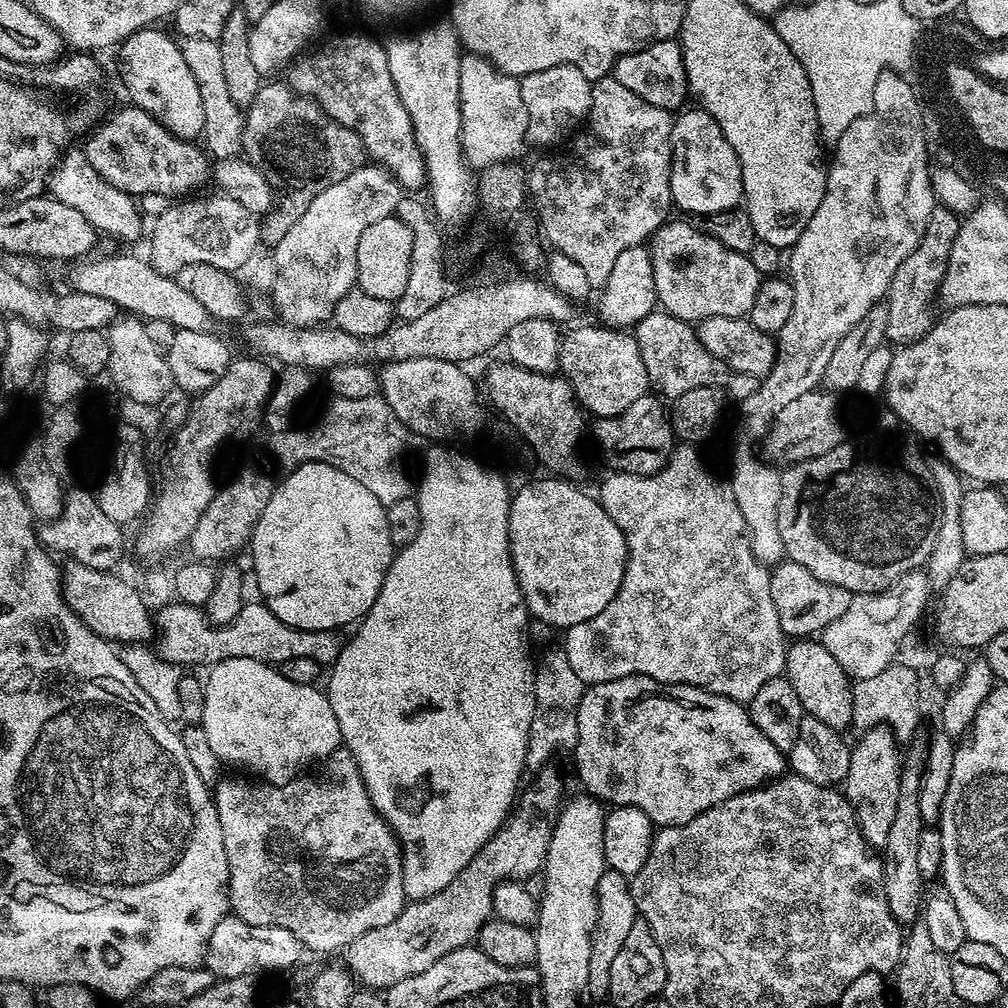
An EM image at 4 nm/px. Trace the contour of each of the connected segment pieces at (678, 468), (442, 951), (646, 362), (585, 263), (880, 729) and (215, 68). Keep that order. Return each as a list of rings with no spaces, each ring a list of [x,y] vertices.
[[[680,446],[673,451],[672,457],[668,459],[668,465],[654,476],[613,471],[608,474],[612,476],[606,477],[600,484],[600,492],[598,491],[600,505],[604,507],[606,514],[610,514],[610,518],[614,518],[618,530],[622,530],[628,543],[628,561],[622,586],[618,594],[614,594],[610,606],[606,606],[602,614],[594,614],[594,618],[578,622],[578,626],[563,633],[563,652],[569,659],[571,669],[585,685],[601,684],[627,676],[645,676],[663,684],[689,684],[731,700],[747,702],[754,698],[754,694],[758,694],[758,690],[762,690],[766,682],[770,682],[785,671],[786,637],[778,622],[778,610],[774,610],[774,598],[770,598],[771,571],[756,560],[754,550],[748,541],[746,522],[742,518],[742,510],[738,510],[738,502],[734,498],[731,483],[725,477],[723,480],[714,469],[708,468],[707,462],[700,457],[700,452],[701,449],[696,446]]]
[[[542,767],[535,773],[536,781],[533,782],[532,788],[525,787],[519,793],[503,828],[489,838],[486,846],[482,846],[478,855],[460,871],[458,878],[450,882],[450,886],[442,886],[428,896],[405,903],[398,918],[394,918],[390,926],[378,926],[354,938],[354,942],[346,949],[349,964],[347,967],[361,985],[372,990],[387,990],[393,984],[402,982],[402,978],[410,978],[414,974],[422,974],[422,970],[430,970],[430,966],[434,966],[438,958],[446,958],[446,954],[454,950],[469,947],[479,937],[482,926],[488,923],[493,915],[492,899],[496,887],[505,882],[523,882],[528,876],[543,869],[552,837],[552,826],[565,799],[564,780],[560,777],[559,770],[552,767]]]
[[[653,310],[646,314],[646,318],[642,318],[642,322],[636,324],[634,335],[638,350],[642,354],[642,366],[646,366],[651,391],[661,397],[675,398],[687,394],[690,390],[698,390],[698,386],[724,386],[730,379],[730,369],[721,360],[714,358],[714,354],[710,354],[706,346],[702,346],[699,331],[687,320],[679,320],[677,316],[663,310]]]
[[[609,74],[592,85],[590,110],[582,131],[575,137],[568,172],[564,168],[540,168],[536,176],[534,172],[528,177],[530,204],[536,207],[543,239],[547,243],[549,240],[555,251],[566,254],[566,258],[571,258],[586,273],[586,282],[590,282],[593,290],[604,287],[622,250],[644,244],[669,219],[668,211],[673,211],[670,194],[673,119],[673,113],[650,106],[646,98],[638,98],[638,94]]]
[[[885,723],[874,725],[861,735],[850,751],[850,770],[846,774],[842,791],[852,803],[860,833],[873,848],[883,849],[890,826],[894,822],[894,806],[900,797],[900,769],[902,752],[899,752],[895,734]]]
[[[183,38],[178,45],[182,52],[182,59],[186,62],[186,66],[190,66],[190,74],[194,74],[194,82],[198,82],[198,90],[202,94],[202,110],[204,111],[202,140],[207,151],[217,161],[239,157],[244,147],[242,134],[245,113],[236,100],[230,98],[230,93],[226,88],[226,80],[222,74],[221,51],[217,41],[206,38]]]

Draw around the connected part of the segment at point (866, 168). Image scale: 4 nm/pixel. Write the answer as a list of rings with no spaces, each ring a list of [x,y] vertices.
[[[889,70],[880,75],[874,88],[872,110],[850,122],[834,148],[832,164],[830,160],[826,168],[828,181],[822,202],[786,256],[787,275],[794,290],[794,310],[790,310],[786,326],[778,334],[776,361],[761,379],[758,390],[742,401],[749,430],[759,434],[767,433],[773,415],[782,406],[790,406],[794,398],[802,398],[802,394],[813,391],[823,381],[830,354],[834,354],[838,342],[850,334],[853,326],[887,297],[894,270],[916,249],[930,214],[938,206],[932,189],[933,169],[928,168],[930,153],[923,132],[920,97],[899,71]]]

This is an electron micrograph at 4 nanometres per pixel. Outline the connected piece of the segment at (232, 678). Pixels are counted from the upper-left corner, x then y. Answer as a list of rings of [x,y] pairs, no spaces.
[[[254,658],[223,660],[211,665],[207,672],[208,676],[204,680],[206,706],[202,726],[214,754],[218,754],[225,765],[237,764],[240,768],[249,768],[257,772],[252,774],[269,784],[286,784],[297,779],[307,769],[304,768],[307,764],[323,762],[330,753],[341,747],[338,718],[334,718],[328,697],[321,689],[319,692],[319,687],[290,682],[290,678],[281,674],[279,667],[263,664]]]

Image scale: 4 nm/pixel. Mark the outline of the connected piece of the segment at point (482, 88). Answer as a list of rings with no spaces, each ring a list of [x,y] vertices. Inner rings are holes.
[[[471,54],[461,55],[460,58],[460,149],[464,151],[465,161],[473,169],[489,168],[495,164],[506,164],[517,159],[523,148],[526,148],[528,138],[528,115],[526,114],[526,102],[522,102],[522,90],[520,89],[520,81],[517,77],[507,76],[505,72],[499,72],[495,66],[486,58],[474,56]]]

